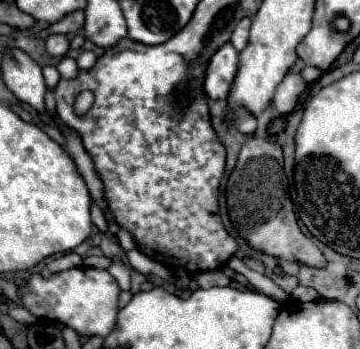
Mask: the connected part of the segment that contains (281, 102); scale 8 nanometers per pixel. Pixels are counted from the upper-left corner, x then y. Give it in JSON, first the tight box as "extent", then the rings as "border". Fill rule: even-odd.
{"extent":[274,73,308,115],"border":[[[288,73],[284,77],[284,81],[278,85],[276,89],[276,95],[274,95],[274,105],[276,109],[282,113],[282,115],[288,115],[296,103],[298,103],[298,97],[302,95],[302,91],[308,87],[308,83],[304,81],[304,77],[300,73]]]}

